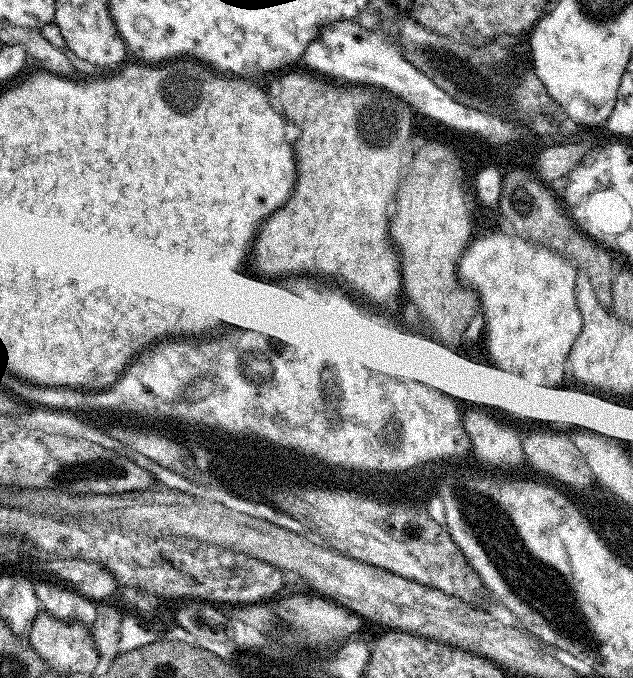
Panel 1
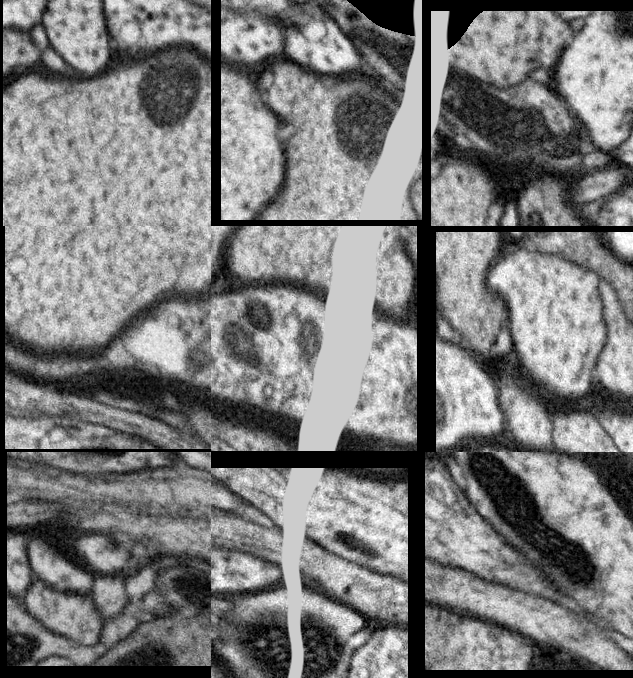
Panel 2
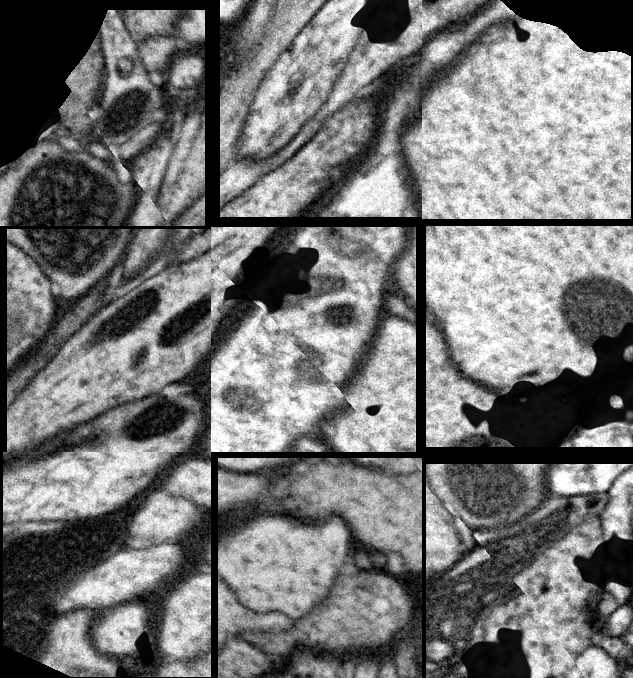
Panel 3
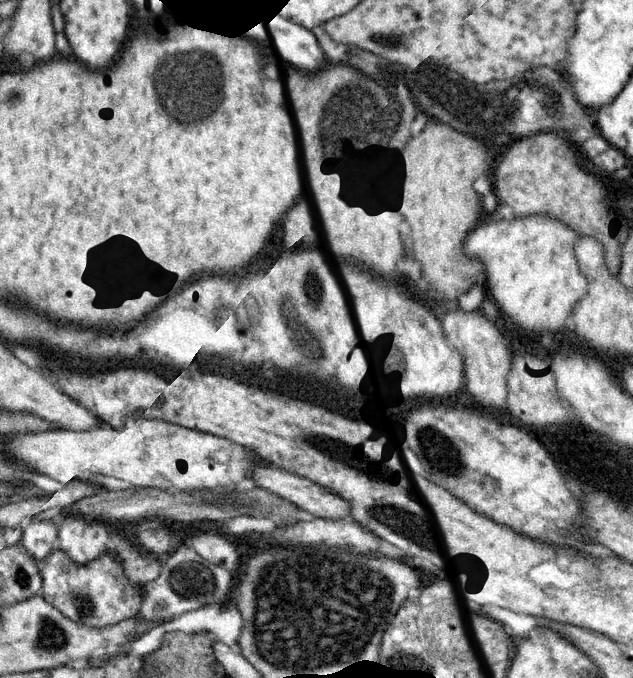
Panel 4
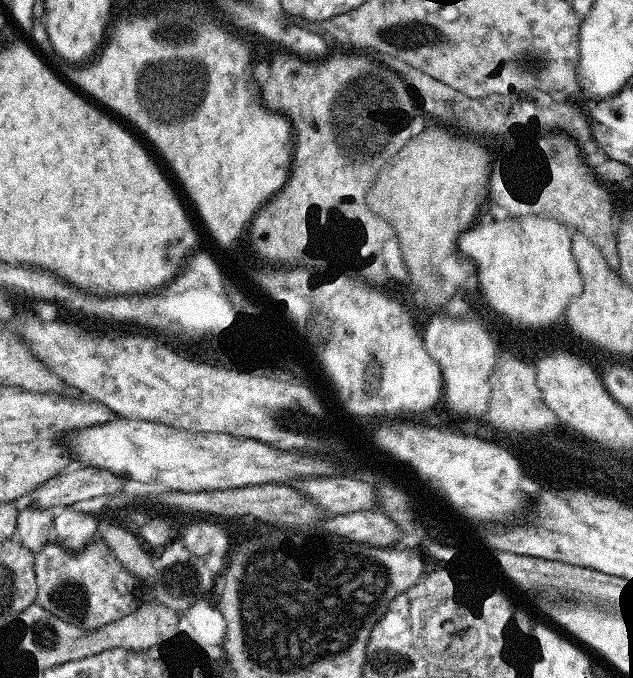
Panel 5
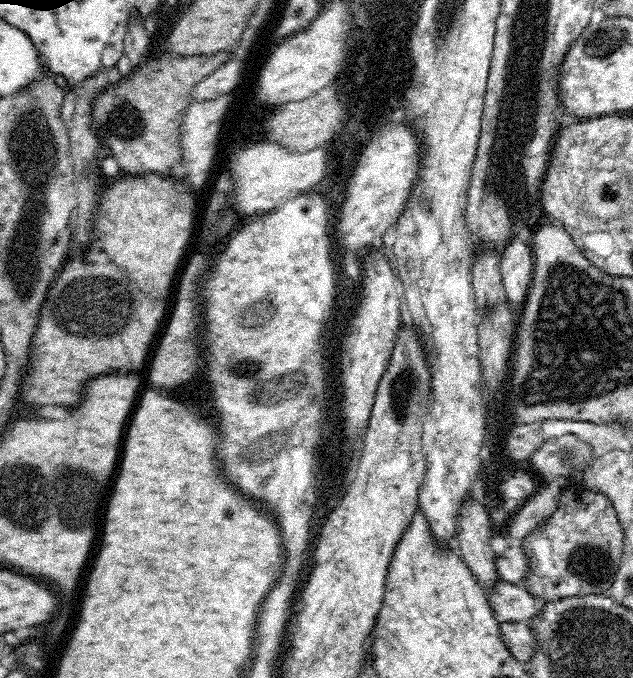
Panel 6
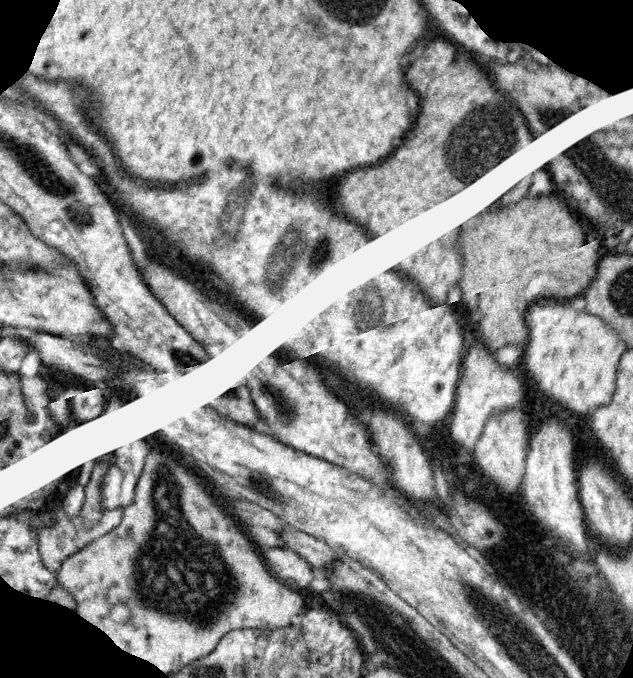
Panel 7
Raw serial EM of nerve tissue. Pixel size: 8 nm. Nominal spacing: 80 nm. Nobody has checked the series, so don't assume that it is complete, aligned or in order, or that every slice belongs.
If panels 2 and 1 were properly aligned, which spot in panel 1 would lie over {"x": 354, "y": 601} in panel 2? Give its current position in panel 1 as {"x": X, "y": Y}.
{"x": 357, "y": 601}

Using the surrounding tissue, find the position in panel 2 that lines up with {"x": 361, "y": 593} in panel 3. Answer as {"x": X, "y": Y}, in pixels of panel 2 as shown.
{"x": 542, "y": 221}

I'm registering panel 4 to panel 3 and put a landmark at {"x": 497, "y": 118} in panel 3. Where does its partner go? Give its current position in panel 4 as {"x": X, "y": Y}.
{"x": 49, "y": 262}

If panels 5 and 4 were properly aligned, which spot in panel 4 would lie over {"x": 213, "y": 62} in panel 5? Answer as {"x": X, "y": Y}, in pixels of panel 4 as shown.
{"x": 229, "y": 56}

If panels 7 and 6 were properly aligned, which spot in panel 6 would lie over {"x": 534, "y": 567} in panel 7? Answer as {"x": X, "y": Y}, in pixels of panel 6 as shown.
{"x": 372, "y": 49}

